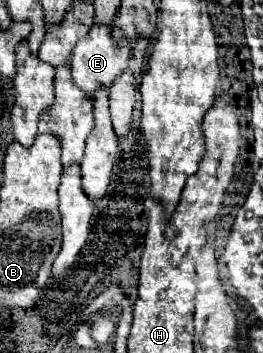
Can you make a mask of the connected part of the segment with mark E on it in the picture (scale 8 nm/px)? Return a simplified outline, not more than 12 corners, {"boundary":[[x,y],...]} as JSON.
{"boundary":[[93,26],[71,58],[71,76],[89,96],[127,70],[129,46]]}

